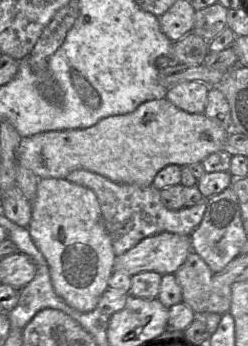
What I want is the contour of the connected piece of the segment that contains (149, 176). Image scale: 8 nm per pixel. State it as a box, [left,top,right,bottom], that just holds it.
[19,98,228,187]

